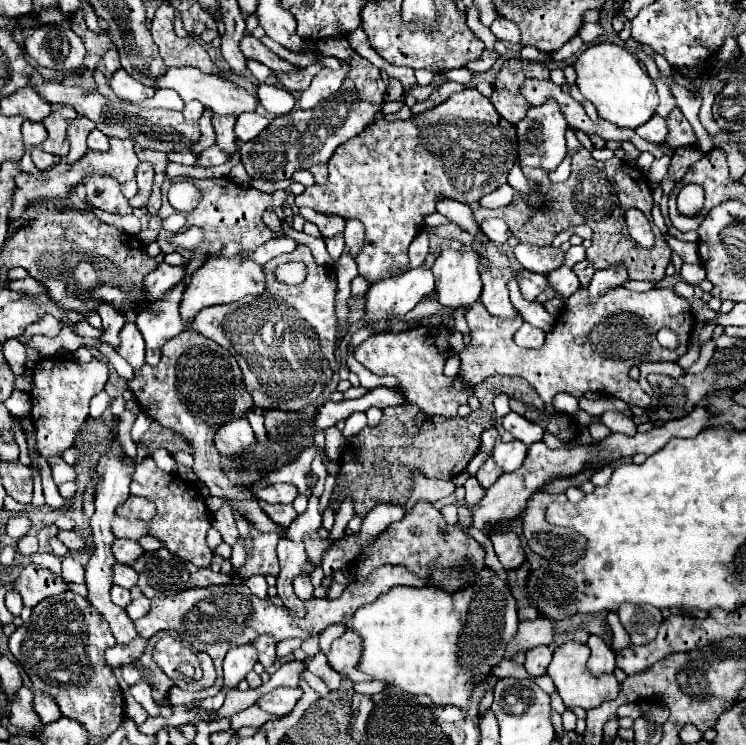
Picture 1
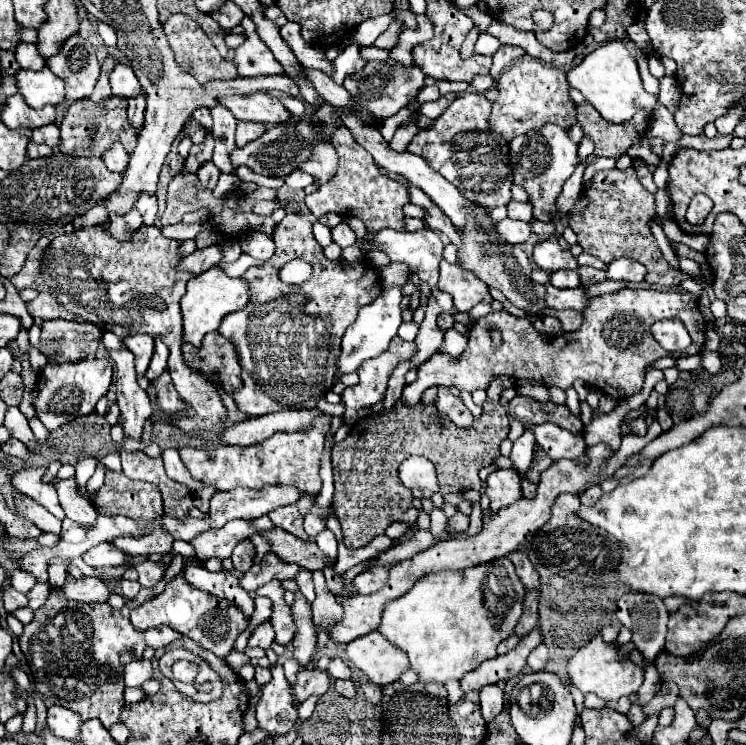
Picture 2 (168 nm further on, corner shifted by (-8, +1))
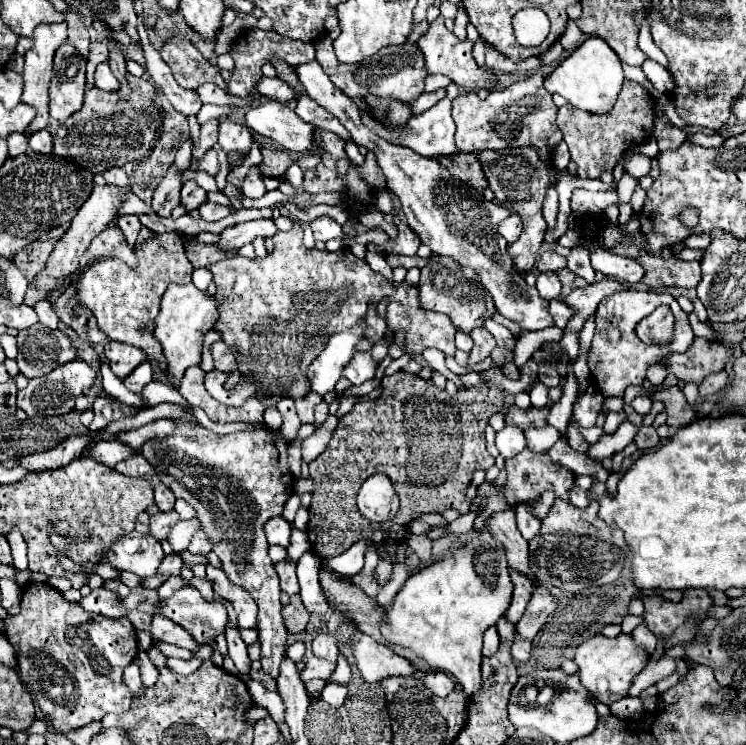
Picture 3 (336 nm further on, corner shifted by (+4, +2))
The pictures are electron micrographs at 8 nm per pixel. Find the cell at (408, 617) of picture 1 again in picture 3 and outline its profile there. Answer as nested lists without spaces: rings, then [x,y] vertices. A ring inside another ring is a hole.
[[[488,525],[470,537],[462,549],[414,573],[380,623],[380,631],[390,645],[410,649],[430,669],[452,673],[468,697],[482,689],[482,635],[506,613],[512,597],[504,551],[488,533]]]

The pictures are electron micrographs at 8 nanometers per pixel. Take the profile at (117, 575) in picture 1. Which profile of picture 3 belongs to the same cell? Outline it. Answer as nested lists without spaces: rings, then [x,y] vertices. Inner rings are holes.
[[[178,553],[164,555],[158,571],[152,577],[142,577],[142,587],[144,589],[158,589],[170,575],[178,575],[182,569],[182,557]]]

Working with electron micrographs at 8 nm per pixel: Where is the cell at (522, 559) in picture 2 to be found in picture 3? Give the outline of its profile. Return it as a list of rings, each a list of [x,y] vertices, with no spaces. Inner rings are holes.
[[[510,571],[512,575],[512,583],[514,583],[514,595],[512,595],[512,603],[506,611],[506,619],[508,621],[520,621],[520,617],[524,615],[526,611],[526,605],[530,603],[530,597],[532,597],[532,591],[534,591],[534,585],[528,577],[524,577],[522,573],[518,571]]]

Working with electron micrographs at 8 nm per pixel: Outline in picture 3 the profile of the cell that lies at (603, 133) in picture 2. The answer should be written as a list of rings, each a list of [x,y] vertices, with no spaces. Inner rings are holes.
[[[626,81],[614,111],[606,117],[596,117],[592,113],[580,111],[574,105],[564,105],[558,109],[556,123],[564,135],[564,141],[570,149],[572,161],[578,165],[578,177],[582,179],[598,179],[598,173],[604,169],[614,169],[620,155],[632,151],[640,143],[646,143],[654,135],[654,115],[656,101],[646,93],[646,89],[634,81]]]

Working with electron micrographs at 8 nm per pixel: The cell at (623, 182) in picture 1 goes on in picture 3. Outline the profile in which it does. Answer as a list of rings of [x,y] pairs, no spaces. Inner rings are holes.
[[[640,253],[636,261],[644,267],[644,283],[648,287],[696,287],[701,280],[701,265],[698,261],[684,263],[676,257],[658,259],[648,253]]]

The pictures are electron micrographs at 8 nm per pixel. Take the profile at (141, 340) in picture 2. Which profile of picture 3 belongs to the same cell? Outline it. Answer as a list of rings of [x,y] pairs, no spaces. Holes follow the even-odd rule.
[[[108,341],[106,343],[106,357],[112,365],[112,371],[124,379],[128,377],[146,357],[146,353],[140,347],[128,345],[128,343],[118,343],[118,341]]]

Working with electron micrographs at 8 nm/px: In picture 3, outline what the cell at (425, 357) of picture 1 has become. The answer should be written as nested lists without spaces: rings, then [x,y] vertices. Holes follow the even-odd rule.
[[[360,351],[360,353],[356,353],[356,357],[352,357],[350,365],[346,365],[344,377],[352,385],[362,385],[364,381],[372,381],[374,379],[376,367],[378,367],[378,363],[374,361],[372,353],[370,351]]]

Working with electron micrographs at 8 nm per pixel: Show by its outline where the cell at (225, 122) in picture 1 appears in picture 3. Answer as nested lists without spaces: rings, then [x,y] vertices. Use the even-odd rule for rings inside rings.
[[[210,119],[210,121],[206,121],[202,125],[200,143],[194,147],[194,153],[192,153],[196,159],[202,159],[202,153],[216,143],[216,139],[218,139],[218,123],[220,123],[218,119]]]

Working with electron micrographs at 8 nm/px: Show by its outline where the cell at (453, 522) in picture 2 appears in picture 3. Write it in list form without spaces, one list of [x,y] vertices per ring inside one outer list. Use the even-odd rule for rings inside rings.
[[[426,533],[424,535],[410,535],[408,547],[418,553],[420,561],[426,561],[432,555],[432,539]]]

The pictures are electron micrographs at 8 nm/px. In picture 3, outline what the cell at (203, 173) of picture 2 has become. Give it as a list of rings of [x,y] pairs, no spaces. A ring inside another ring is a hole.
[[[186,181],[184,185],[182,185],[182,205],[188,209],[188,211],[192,211],[192,209],[196,209],[196,207],[200,207],[202,203],[206,203],[207,201],[207,192],[196,183],[196,181]]]

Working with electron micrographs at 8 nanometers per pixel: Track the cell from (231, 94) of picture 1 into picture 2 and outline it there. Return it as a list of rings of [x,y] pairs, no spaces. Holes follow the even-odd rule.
[[[268,92],[254,96],[226,96],[220,102],[236,116],[236,120],[278,126],[286,124],[292,118],[292,112],[282,106],[278,96]]]

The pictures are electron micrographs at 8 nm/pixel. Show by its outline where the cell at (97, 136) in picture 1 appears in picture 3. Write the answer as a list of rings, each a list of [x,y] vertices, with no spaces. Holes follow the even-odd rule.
[[[112,167],[112,169],[106,169],[104,171],[104,179],[106,179],[106,183],[108,185],[120,185],[120,187],[124,187],[124,185],[128,185],[128,175],[126,175],[126,171],[122,169],[122,167]]]

